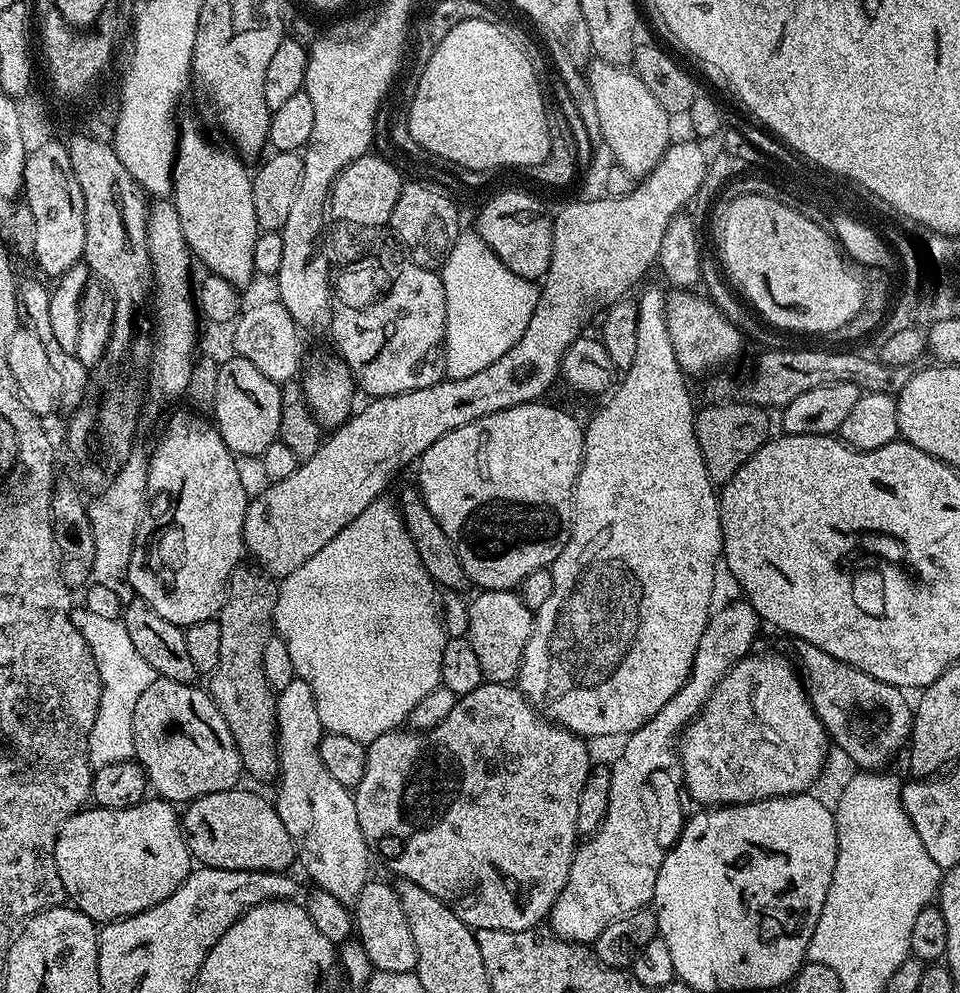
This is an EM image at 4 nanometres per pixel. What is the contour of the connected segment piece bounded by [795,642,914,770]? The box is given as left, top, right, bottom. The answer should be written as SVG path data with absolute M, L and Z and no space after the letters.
M803 642L795 645L799 671L802 673L804 691L808 694L808 700L816 712L816 717L824 724L831 743L837 744L860 770L880 770L896 751L907 745L912 735L913 705L901 689L890 686L886 682L878 682L878 678L870 678L862 670L826 654L826 650L818 650L818 646Z

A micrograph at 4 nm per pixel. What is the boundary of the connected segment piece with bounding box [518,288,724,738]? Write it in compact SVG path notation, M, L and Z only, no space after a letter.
M648 288L638 296L636 300L638 347L634 349L634 362L630 362L630 366L611 389L607 397L609 400L593 414L592 421L584 428L584 457L576 479L572 529L562 554L558 554L558 558L550 566L554 578L554 590L550 598L546 598L546 602L542 602L542 606L535 609L532 617L532 633L526 642L524 660L520 663L518 687L524 693L524 697L536 707L536 711L559 724L561 728L570 730L575 736L585 738L627 737L637 732L646 722L650 722L650 718L654 718L654 714L658 714L658 710L662 710L662 706L666 706L666 702L670 702L670 698L678 694L682 682L686 682L690 674L694 654L702 638L702 630L706 630L708 617L714 608L712 591L716 588L716 563L718 565L721 563L724 547L720 501L717 489L708 477L702 450L698 450L697 409L692 408L692 396L688 393L687 382L689 381L686 379L686 374L674 358L674 346L666 330L665 299L665 293L663 291L660 293L656 288Z

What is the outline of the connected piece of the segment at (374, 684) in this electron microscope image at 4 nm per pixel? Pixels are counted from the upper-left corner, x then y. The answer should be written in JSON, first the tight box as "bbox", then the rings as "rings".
{"bbox":[272,501,449,746],"rings":[[[393,501],[370,502],[346,530],[338,530],[310,562],[302,562],[278,587],[278,602],[272,611],[274,632],[286,642],[297,677],[314,690],[325,733],[346,734],[367,746],[382,734],[397,731],[411,717],[414,706],[430,690],[441,687],[442,650],[446,650],[449,636],[440,621],[438,585],[426,574]]]}

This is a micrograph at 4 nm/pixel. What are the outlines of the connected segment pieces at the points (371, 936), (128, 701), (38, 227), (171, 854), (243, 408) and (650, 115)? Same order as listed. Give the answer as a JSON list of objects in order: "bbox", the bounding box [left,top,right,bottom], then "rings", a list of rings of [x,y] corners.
[{"bbox":[354,878,416,972],"rings":[[[372,878],[366,886],[362,886],[362,894],[358,894],[354,905],[354,932],[358,937],[358,943],[366,950],[375,971],[412,972],[415,969],[416,951],[414,938],[410,935],[410,922],[406,922],[406,914],[402,914],[402,902],[391,883],[383,884],[382,881]]]},{"bbox":[72,606,157,769],"rings":[[[76,606],[72,609],[72,621],[82,638],[86,638],[90,654],[94,654],[102,686],[98,714],[94,718],[94,730],[90,730],[88,739],[88,762],[93,769],[126,762],[136,755],[134,710],[138,706],[138,698],[142,698],[142,690],[147,690],[150,682],[157,680],[156,671],[154,666],[150,666],[150,662],[146,662],[146,658],[142,658],[142,654],[138,654],[138,646],[134,646],[130,634],[126,634],[123,619],[101,618],[88,608]]]},{"bbox":[23,138,86,278],"rings":[[[53,138],[46,146],[39,147],[34,153],[24,157],[24,191],[23,199],[27,200],[34,216],[34,262],[46,275],[58,278],[70,266],[81,263],[84,258],[86,242],[86,206],[82,198],[82,186],[78,186],[78,178],[74,178],[74,166],[70,166],[70,154],[67,143]]]},{"bbox":[54,798,194,922],"rings":[[[145,798],[139,804],[125,808],[81,808],[60,827],[54,858],[65,897],[97,922],[123,920],[142,910],[150,910],[150,906],[158,906],[158,902],[170,898],[170,894],[174,894],[174,890],[178,890],[178,886],[182,886],[185,878],[194,871],[181,817],[169,801],[159,798]]]},{"bbox":[211,354,282,458],"rings":[[[235,354],[229,360],[221,359],[218,370],[218,391],[214,393],[211,415],[216,416],[214,426],[220,432],[222,442],[237,457],[259,458],[266,446],[273,444],[280,435],[282,422],[281,385],[275,384],[262,370],[258,370],[246,358]]]},{"bbox":[586,59,673,178],"rings":[[[593,59],[586,69],[590,94],[598,110],[598,136],[610,148],[613,161],[633,178],[643,178],[658,166],[662,154],[673,143],[673,117],[650,94],[646,82],[638,78],[631,67]]]}]

